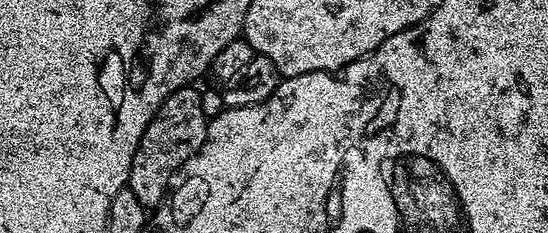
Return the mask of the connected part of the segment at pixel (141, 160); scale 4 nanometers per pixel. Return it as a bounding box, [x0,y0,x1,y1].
[126,86,210,210]

